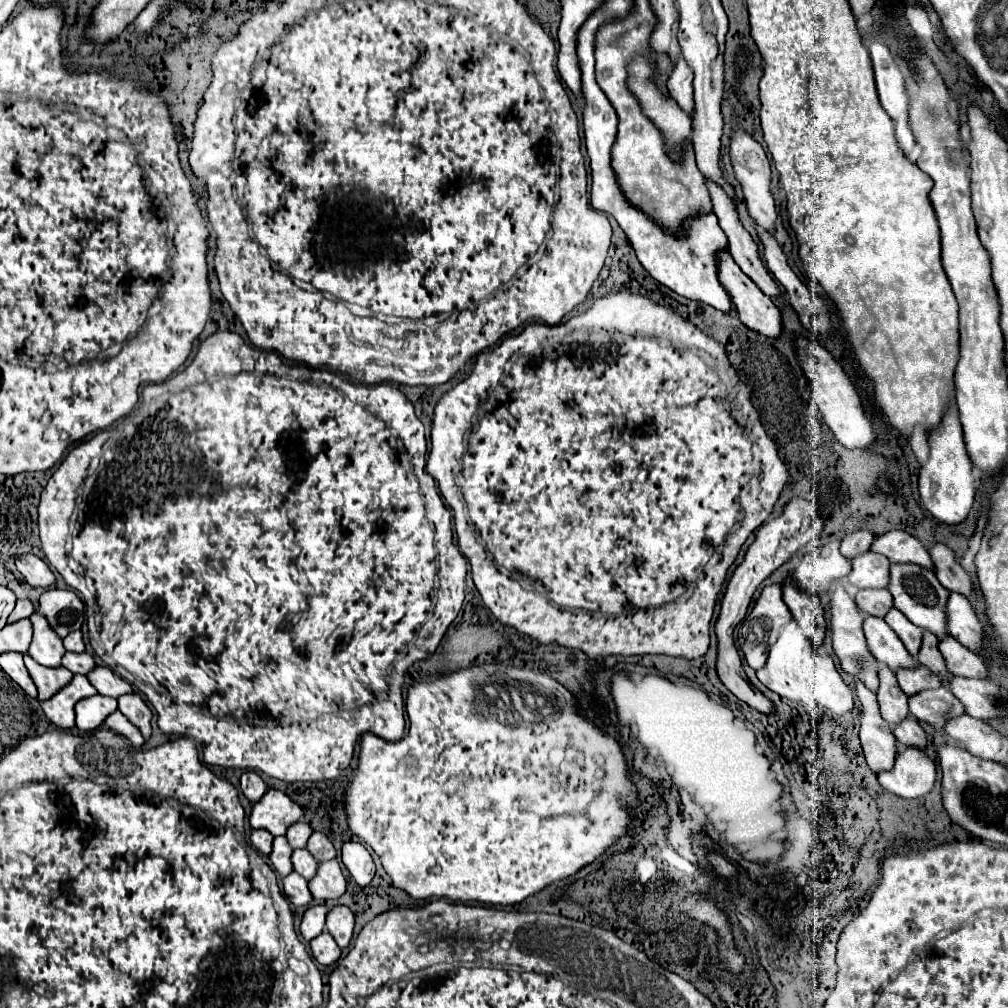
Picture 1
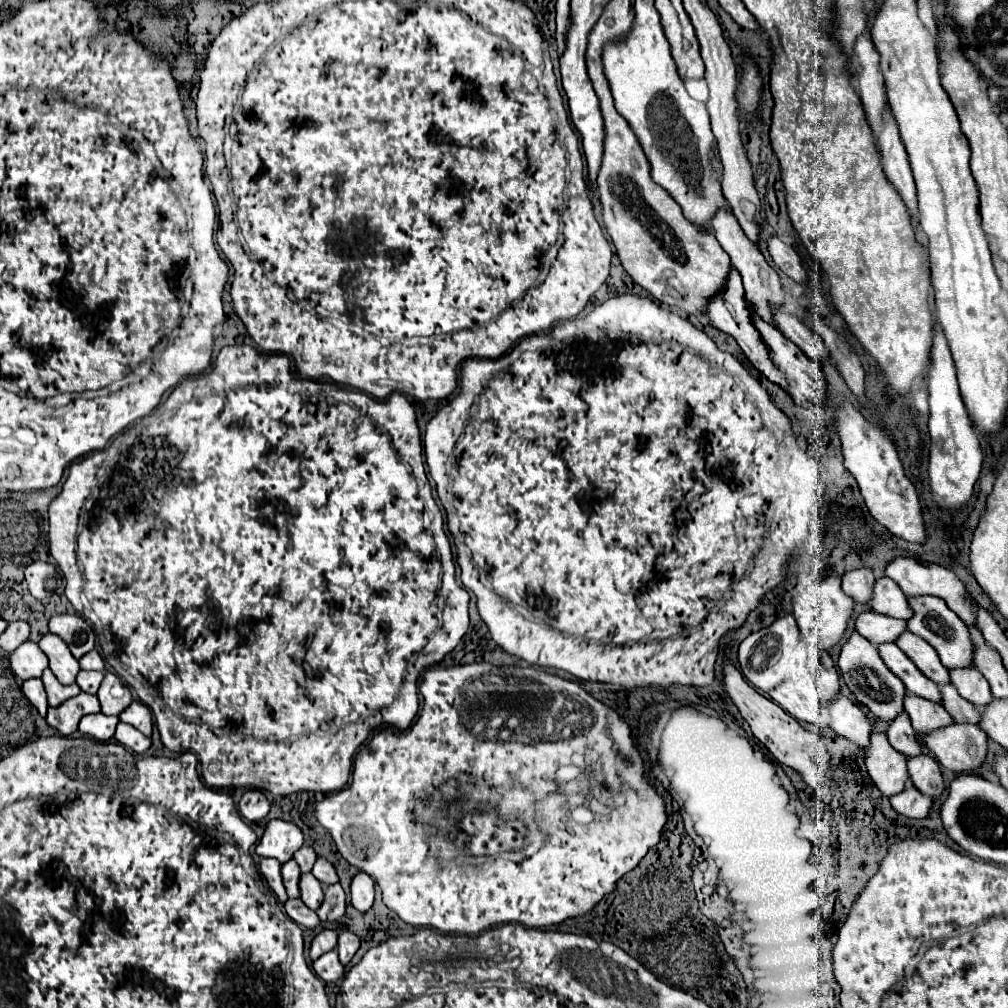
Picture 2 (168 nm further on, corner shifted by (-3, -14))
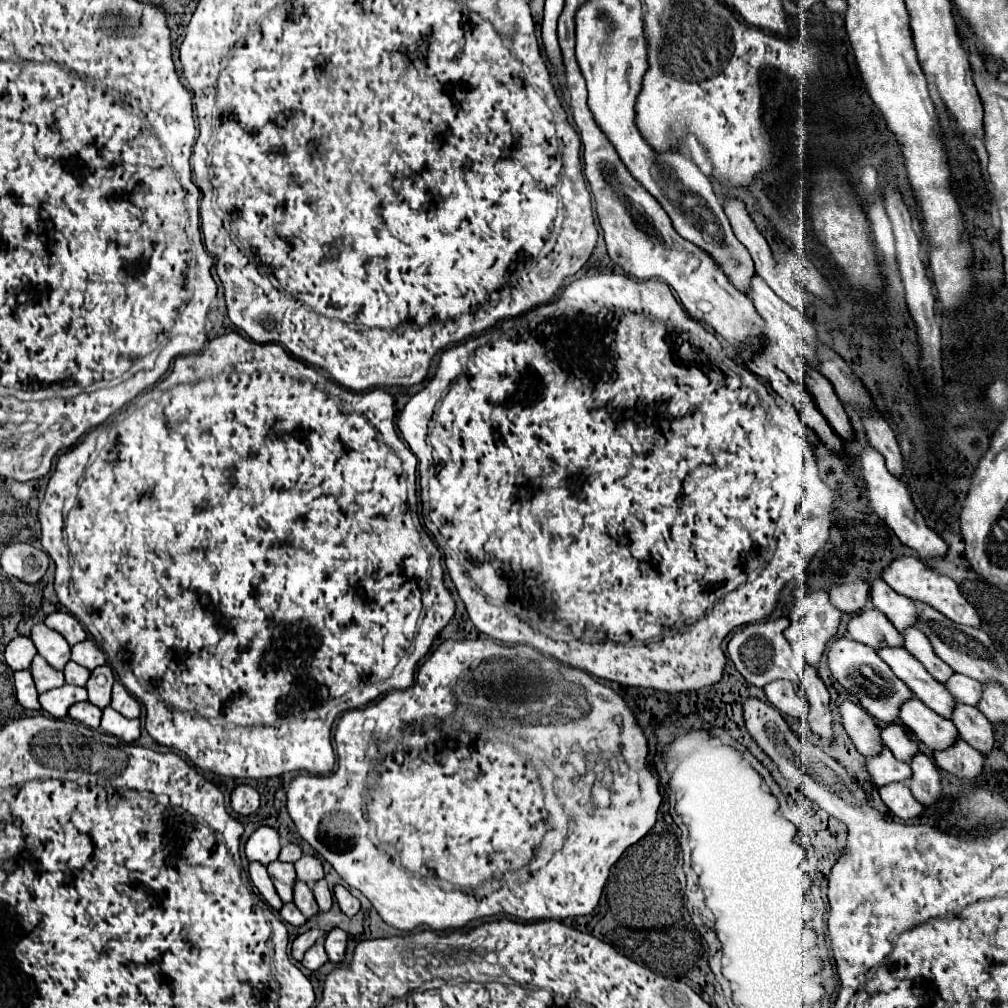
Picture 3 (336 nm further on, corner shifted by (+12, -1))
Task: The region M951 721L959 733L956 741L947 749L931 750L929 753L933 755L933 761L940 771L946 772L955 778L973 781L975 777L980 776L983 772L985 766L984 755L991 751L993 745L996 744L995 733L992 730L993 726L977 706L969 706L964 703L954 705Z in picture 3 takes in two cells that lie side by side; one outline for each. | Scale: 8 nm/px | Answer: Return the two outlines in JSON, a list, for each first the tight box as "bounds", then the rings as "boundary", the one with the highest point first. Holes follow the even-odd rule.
[{"bounds":[951,703,996,755],"boundary":[[[957,703],[952,709],[951,721],[959,736],[983,755],[996,744],[991,721],[988,721],[977,706]]]},{"bounds":[931,736,985,780],"boundary":[[[958,736],[953,745],[943,750],[931,750],[935,765],[955,778],[971,780],[980,776],[985,766],[985,756]]]}]

